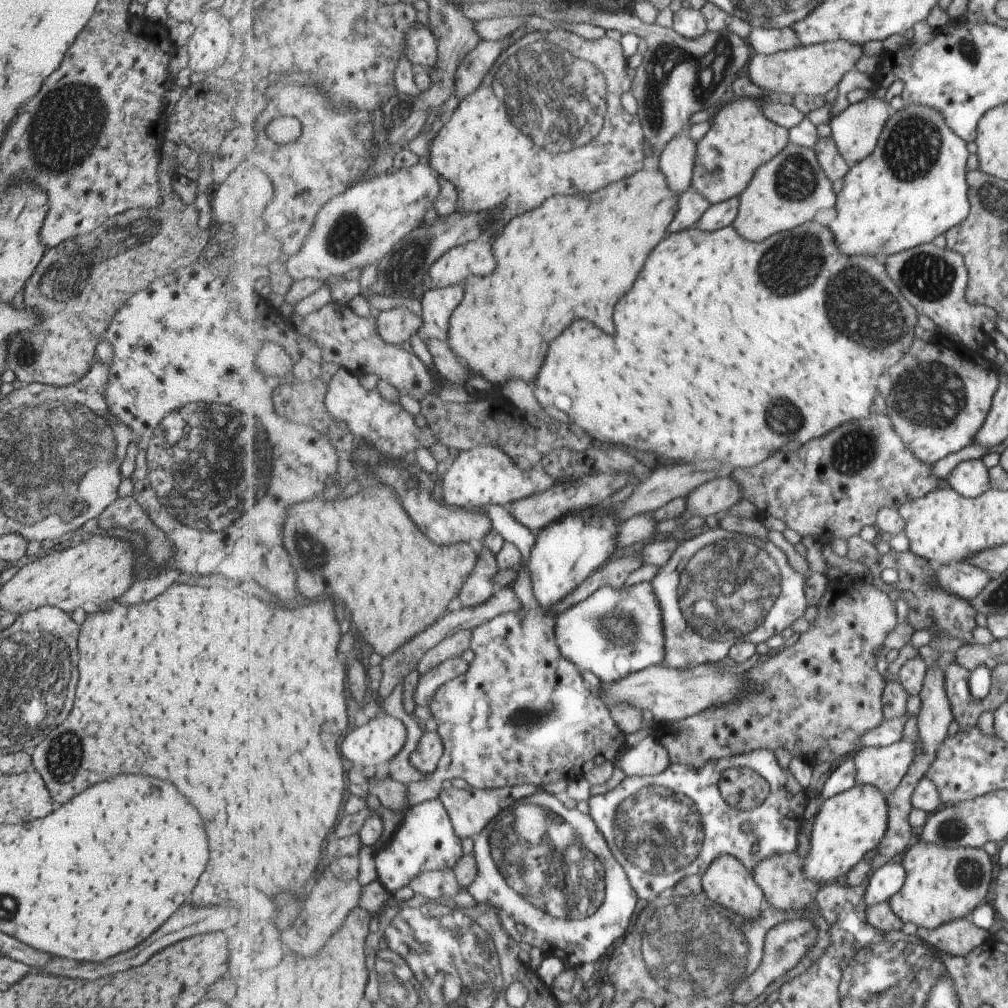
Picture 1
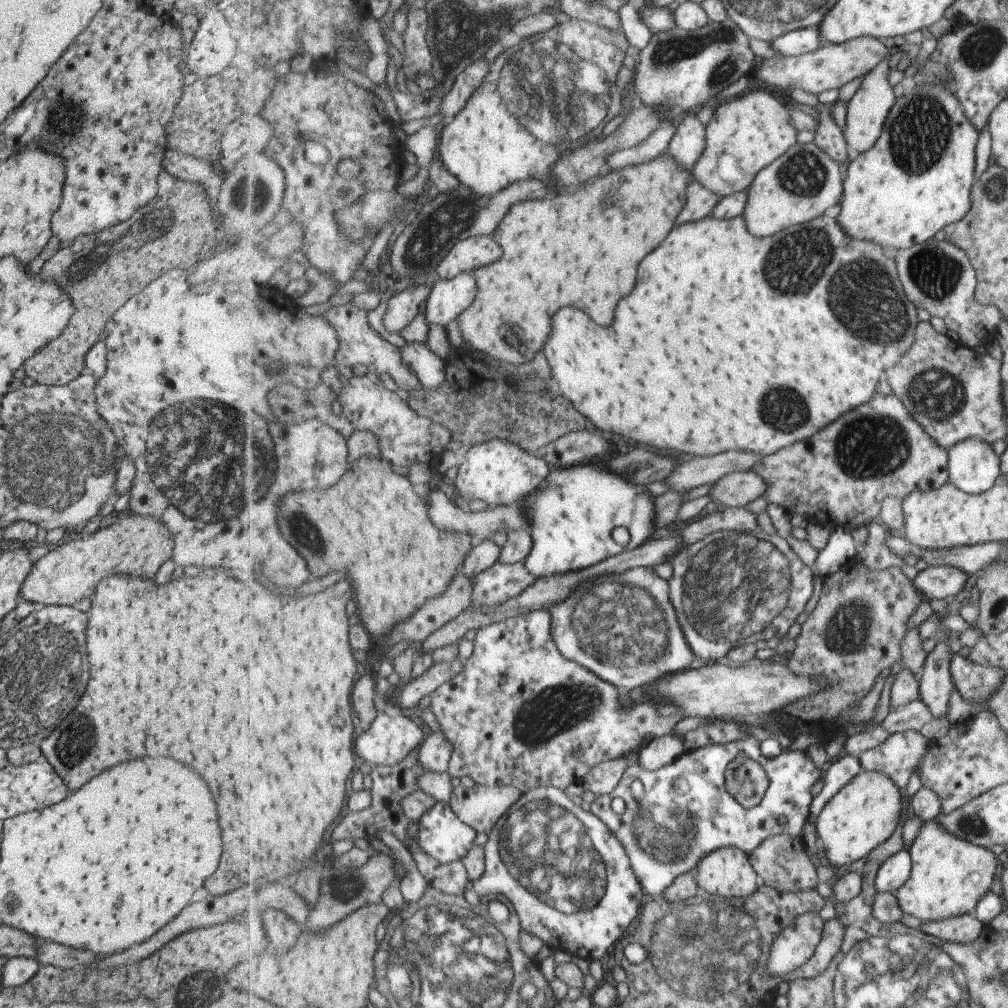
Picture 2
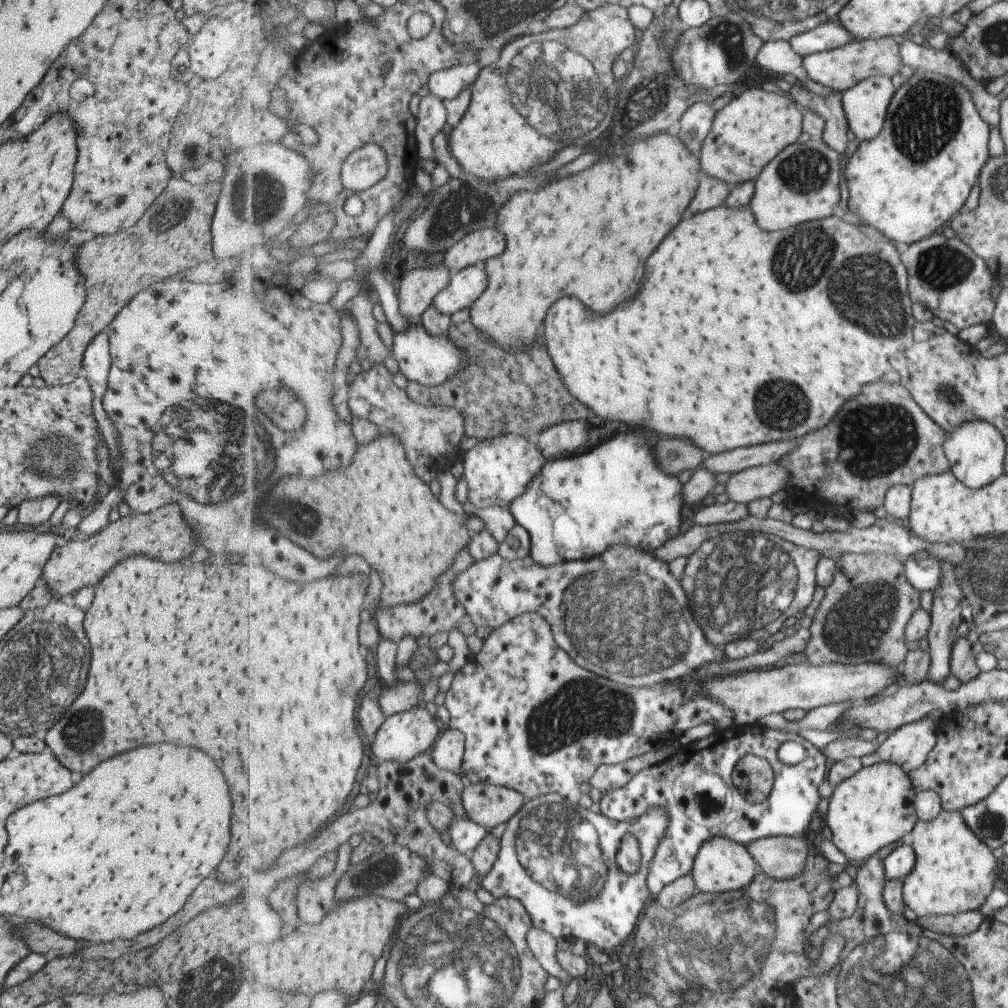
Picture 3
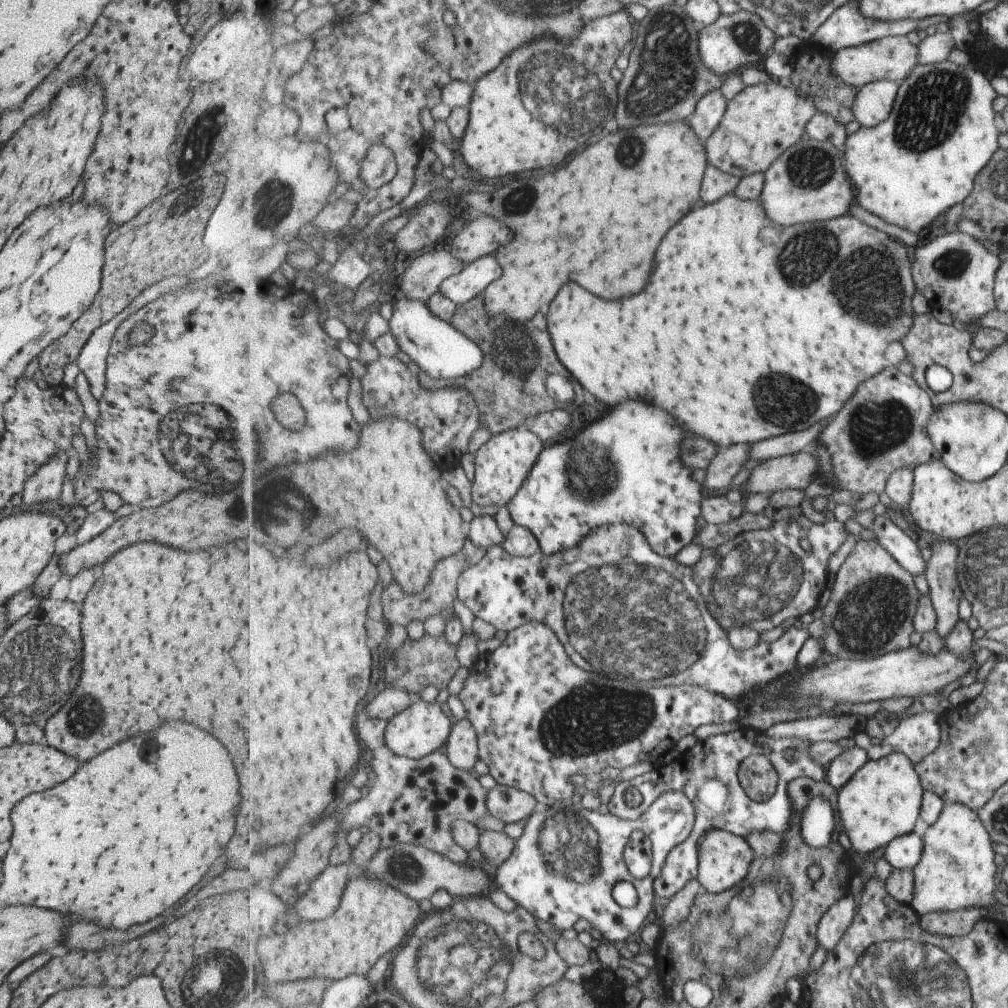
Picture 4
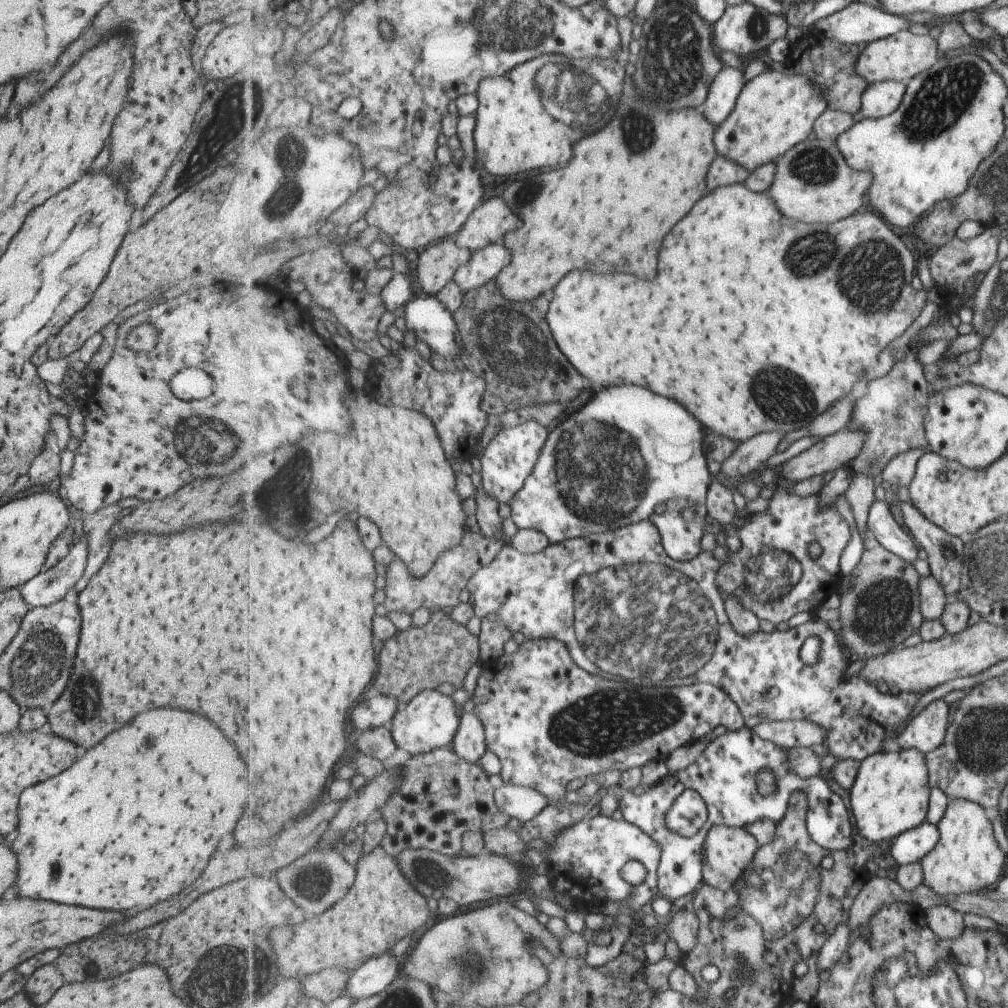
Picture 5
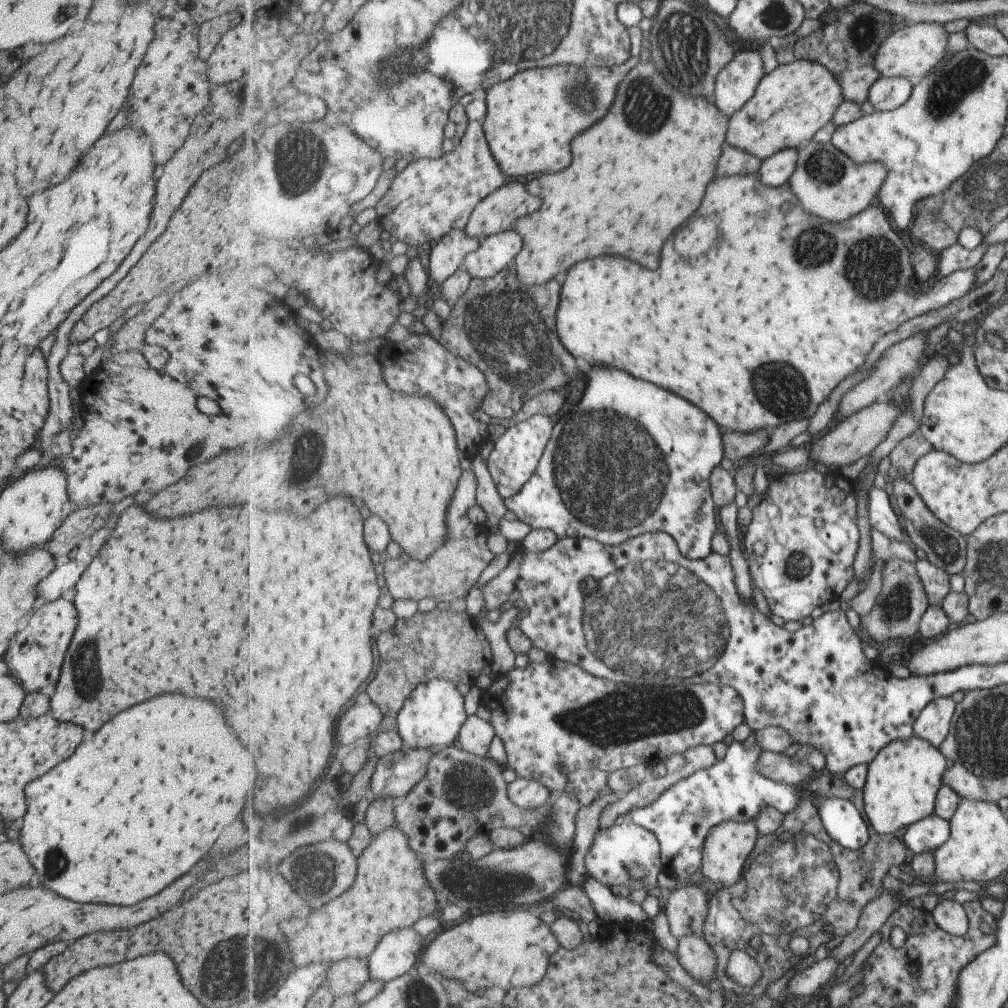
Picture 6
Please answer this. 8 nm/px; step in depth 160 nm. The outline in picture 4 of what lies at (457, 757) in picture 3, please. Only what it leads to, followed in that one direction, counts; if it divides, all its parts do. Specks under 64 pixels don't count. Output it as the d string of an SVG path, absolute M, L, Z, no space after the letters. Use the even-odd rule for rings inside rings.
M468 718L455 721L444 751L457 768L472 771L480 758L479 736Z

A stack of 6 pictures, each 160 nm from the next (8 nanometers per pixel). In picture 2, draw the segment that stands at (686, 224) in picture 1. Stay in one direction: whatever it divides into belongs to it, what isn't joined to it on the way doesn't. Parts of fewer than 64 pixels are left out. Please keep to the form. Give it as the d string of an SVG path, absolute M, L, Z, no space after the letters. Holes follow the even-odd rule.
M694 179L688 186L688 201L684 210L680 212L676 224L681 226L713 215L721 199L720 194L709 190L704 184Z

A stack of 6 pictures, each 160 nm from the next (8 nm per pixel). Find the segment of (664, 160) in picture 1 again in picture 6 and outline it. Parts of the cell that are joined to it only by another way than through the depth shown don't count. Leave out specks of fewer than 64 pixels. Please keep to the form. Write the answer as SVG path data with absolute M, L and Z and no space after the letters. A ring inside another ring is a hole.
M741 50L716 80L716 105L730 117L755 96L759 83L767 74L759 50Z

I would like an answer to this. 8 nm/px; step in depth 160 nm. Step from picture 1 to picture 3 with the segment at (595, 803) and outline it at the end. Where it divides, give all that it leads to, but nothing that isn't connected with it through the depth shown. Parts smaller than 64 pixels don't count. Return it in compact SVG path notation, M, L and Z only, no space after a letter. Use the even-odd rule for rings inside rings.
M758 722L751 725L739 726L733 724L728 729L718 729L710 737L699 739L692 743L693 746L680 747L675 754L667 758L667 762L662 762L646 768L634 776L629 784L618 789L607 791L603 794L600 808L603 814L609 818L618 821L628 821L630 818L639 818L646 812L649 812L651 801L649 800L649 788L657 782L669 782L671 786L671 798L667 796L667 792L659 792L659 796L665 796L667 802L656 804L663 807L670 816L671 827L668 828L668 835L665 835L664 843L660 844L660 850L656 852L655 858L650 866L649 888L652 894L659 895L664 888L675 882L677 879L684 877L692 872L696 864L697 855L700 848L709 839L716 836L727 837L731 840L740 842L745 846L749 846L753 841L772 836L789 835L794 837L805 836L808 828L812 826L812 820L816 816L817 806L819 806L819 786L825 782L827 777L827 760L826 756L817 749L809 740L805 740L801 734L790 731L784 732L778 729L769 729ZM796 740L801 742L807 748L805 760L793 766L787 766L779 758L779 748L789 742ZM748 754L756 754L770 760L773 765L776 782L774 789L767 800L762 803L750 803L745 797L741 797L738 787L734 784L734 770L737 763Z

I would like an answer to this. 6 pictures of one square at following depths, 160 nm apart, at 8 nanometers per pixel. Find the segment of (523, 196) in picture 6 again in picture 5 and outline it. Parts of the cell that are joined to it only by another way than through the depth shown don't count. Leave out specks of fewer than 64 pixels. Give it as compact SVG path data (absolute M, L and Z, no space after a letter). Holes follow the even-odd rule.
M501 195L488 198L469 216L463 228L454 237L461 248L479 251L490 244L503 240L503 236L521 226L515 210L505 204Z

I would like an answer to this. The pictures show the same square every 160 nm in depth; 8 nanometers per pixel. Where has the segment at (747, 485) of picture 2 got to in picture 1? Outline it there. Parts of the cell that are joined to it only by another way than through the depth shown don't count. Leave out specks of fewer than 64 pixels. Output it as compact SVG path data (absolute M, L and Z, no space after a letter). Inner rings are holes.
M721 477L713 479L687 496L685 512L696 522L706 516L719 514L735 506L743 498L741 486L731 478Z

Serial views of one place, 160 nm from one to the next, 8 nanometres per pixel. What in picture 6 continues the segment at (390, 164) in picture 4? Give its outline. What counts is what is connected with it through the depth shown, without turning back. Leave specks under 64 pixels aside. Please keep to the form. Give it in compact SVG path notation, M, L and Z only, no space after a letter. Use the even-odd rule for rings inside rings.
M469 119L459 144L452 151L444 152L438 159L423 159L409 163L391 184L386 195L375 206L377 220L385 230L409 246L421 246L424 242L435 244L455 229L465 229L477 205L507 182L507 175L494 157L487 140L484 125Z

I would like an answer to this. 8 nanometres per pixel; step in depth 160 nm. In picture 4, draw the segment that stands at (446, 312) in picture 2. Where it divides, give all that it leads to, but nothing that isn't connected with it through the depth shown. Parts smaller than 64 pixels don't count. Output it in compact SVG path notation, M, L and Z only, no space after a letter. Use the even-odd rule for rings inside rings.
M487 255L465 265L459 274L450 276L441 285L440 292L462 305L483 293L493 280L501 276L503 268L497 262L497 256Z

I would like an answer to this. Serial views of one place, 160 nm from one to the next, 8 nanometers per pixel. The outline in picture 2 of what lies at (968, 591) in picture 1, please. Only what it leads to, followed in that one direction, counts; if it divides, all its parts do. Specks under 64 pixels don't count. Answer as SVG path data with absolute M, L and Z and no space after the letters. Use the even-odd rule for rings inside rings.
M920 565L912 584L927 598L948 600L955 597L955 594L964 587L966 579L965 573L953 567Z

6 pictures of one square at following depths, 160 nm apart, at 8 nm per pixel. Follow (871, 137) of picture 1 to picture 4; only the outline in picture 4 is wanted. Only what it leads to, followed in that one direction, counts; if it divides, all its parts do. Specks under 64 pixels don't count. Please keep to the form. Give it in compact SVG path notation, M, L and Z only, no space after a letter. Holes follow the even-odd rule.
M890 80L875 81L862 87L856 96L853 112L857 122L871 128L887 120L901 84Z

